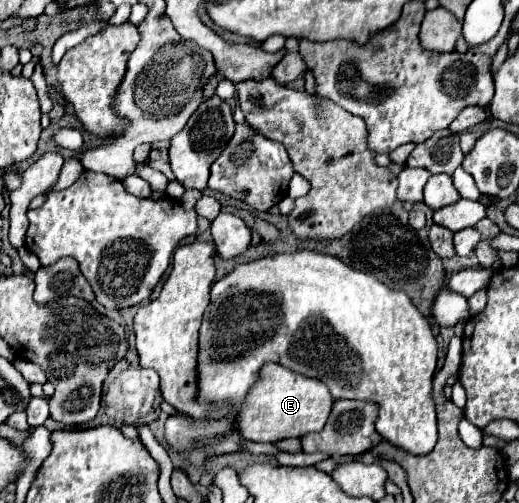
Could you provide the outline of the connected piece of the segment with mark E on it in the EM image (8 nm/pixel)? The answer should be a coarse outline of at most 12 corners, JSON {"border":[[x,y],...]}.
{"border":[[265,364],[237,414],[245,440],[321,432],[329,388]]}

